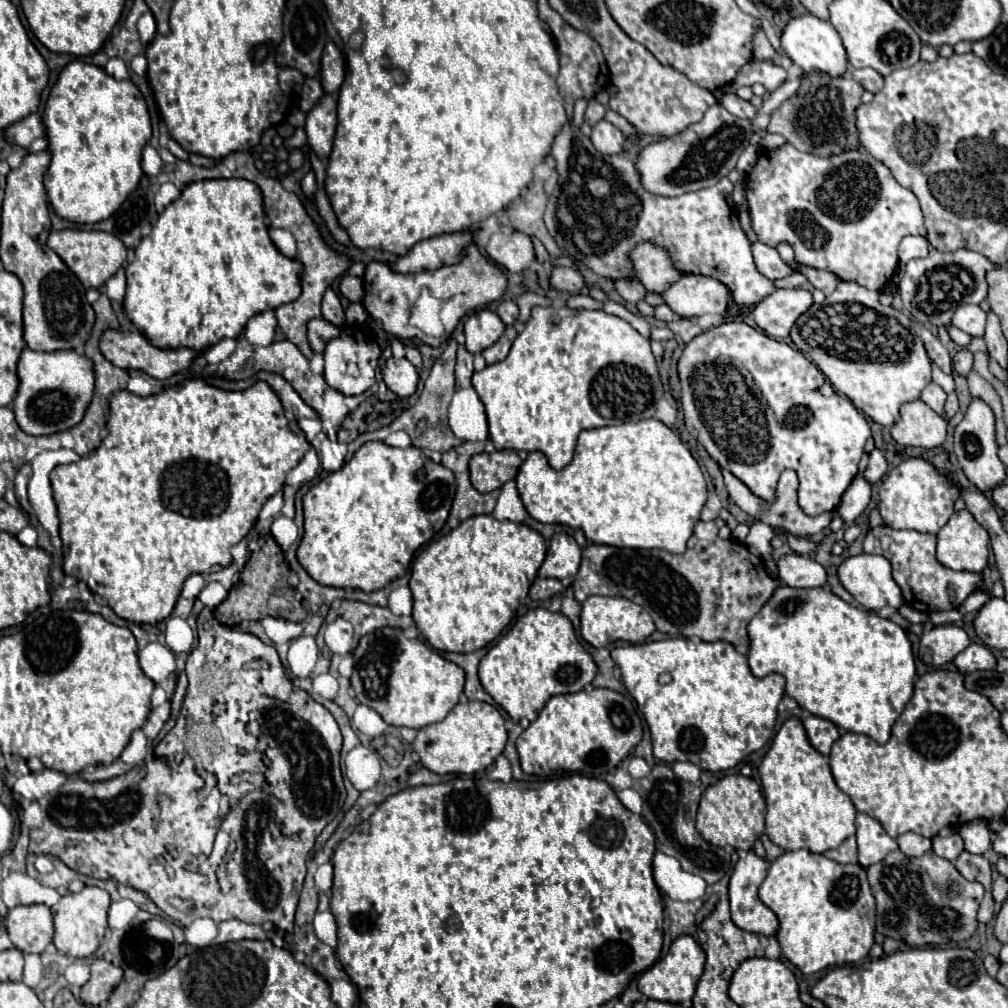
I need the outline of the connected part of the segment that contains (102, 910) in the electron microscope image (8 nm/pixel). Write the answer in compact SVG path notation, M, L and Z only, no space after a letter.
M85 887L79 893L63 895L51 907L51 913L55 917L55 937L53 937L55 947L69 957L91 957L105 935L109 905L111 905L109 893L99 887Z

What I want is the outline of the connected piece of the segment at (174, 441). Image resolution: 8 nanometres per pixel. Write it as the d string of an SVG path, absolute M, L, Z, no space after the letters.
M185 379L183 383L175 387L167 387L161 393L139 397L129 391L117 391L111 397L109 403L109 419L107 419L107 431L109 435L101 441L97 451L93 451L87 457L81 457L77 463L71 465L57 465L51 471L51 487L53 487L53 499L59 509L59 521L61 521L61 541L63 541L63 571L65 575L71 575L75 579L81 579L89 585L89 589L103 599L107 599L109 607L117 613L117 617L133 621L133 623L149 623L157 625L165 621L175 601L181 593L183 581L193 573L207 573L213 565L227 567L231 563L231 547L237 545L249 529L255 525L259 509L263 503L281 491L287 473L299 463L299 459L311 449L309 441L305 439L305 433L291 421L287 421L281 401L277 399L275 391L265 383L257 381L253 387L245 391L223 391L213 385L207 385L203 379Z

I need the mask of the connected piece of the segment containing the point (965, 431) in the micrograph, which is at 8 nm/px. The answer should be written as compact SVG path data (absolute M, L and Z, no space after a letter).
M981 397L971 399L971 403L965 411L965 417L955 427L953 445L955 445L955 455L957 455L957 461L963 469L963 473L979 491L993 489L1005 481L1005 465L1001 463L1001 459L997 455L999 447L995 441L995 415Z

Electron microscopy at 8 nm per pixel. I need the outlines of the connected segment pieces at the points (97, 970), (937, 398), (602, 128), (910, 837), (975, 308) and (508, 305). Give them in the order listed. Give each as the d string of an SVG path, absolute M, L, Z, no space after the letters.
M95 959L91 963L91 979L81 987L81 999L87 1005L99 1005L109 999L111 991L123 979L123 969L115 967L105 959Z
M933 381L921 391L921 401L925 401L925 403L927 403L935 413L939 413L939 415L943 415L945 399L947 399L945 391L943 391L937 383L933 383Z
M599 121L591 133L591 143L603 155L621 153L623 151L623 139L625 139L625 135L607 121Z
M903 833L897 837L899 849L909 857L921 857L925 851L931 849L931 839L925 839L917 833Z
M961 305L951 321L961 331L969 333L971 337L985 335L985 311L979 305Z
M501 301L497 305L497 315L501 317L501 321L505 325L513 325L517 321L517 317L519 317L519 309L517 309L515 301Z

